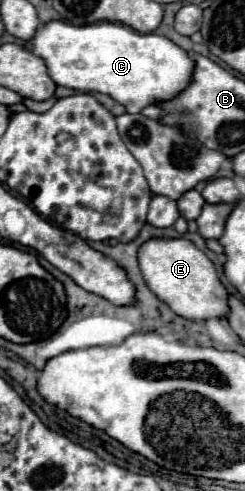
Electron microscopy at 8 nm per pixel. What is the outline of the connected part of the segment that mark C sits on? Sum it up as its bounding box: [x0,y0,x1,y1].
[29,20,193,114]

